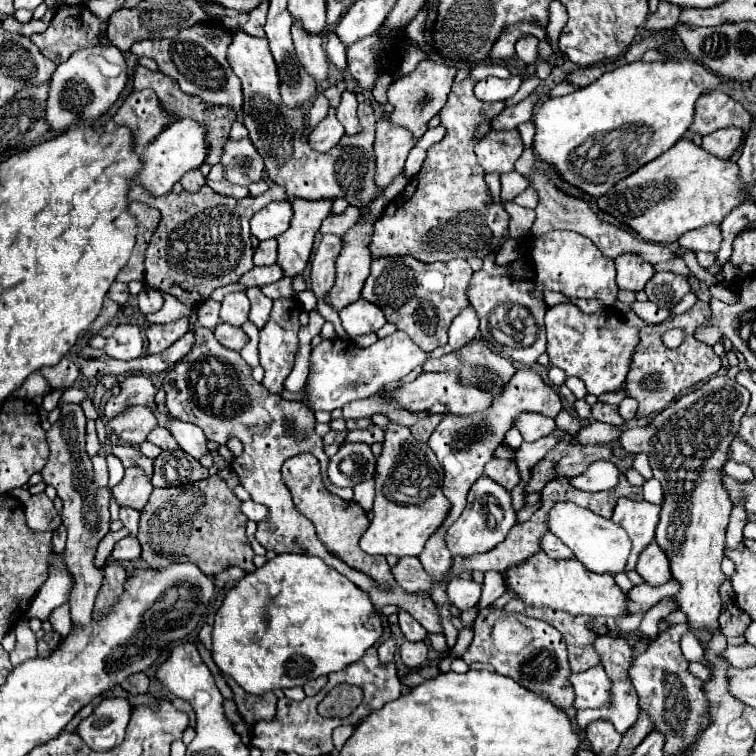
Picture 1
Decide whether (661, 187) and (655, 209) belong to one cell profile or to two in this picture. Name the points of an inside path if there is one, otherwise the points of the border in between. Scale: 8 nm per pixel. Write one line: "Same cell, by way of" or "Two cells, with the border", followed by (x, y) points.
Same cell, by way of (652, 207)

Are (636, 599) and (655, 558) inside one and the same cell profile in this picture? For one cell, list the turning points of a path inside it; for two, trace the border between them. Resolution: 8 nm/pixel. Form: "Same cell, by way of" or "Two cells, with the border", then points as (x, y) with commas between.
Two cells, with the border (645, 583), (650, 584), (650, 586), (661, 586), (662, 584), (666, 584), (668, 580), (672, 579)

